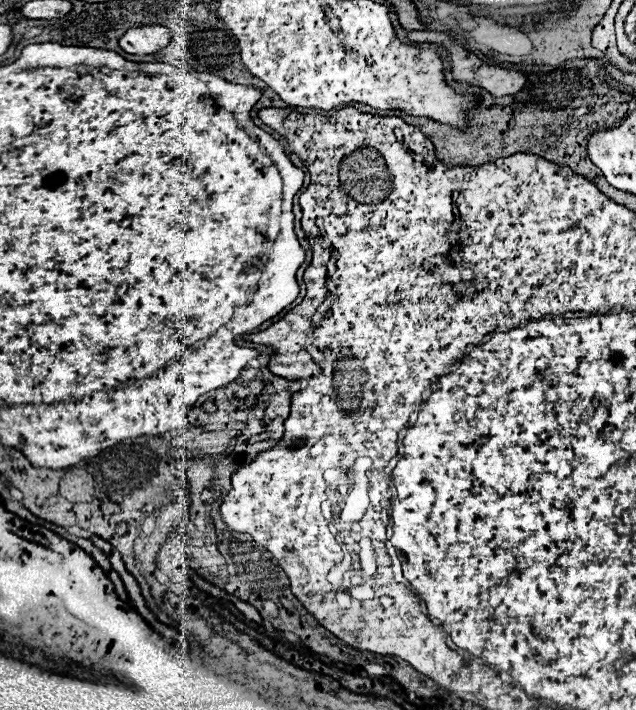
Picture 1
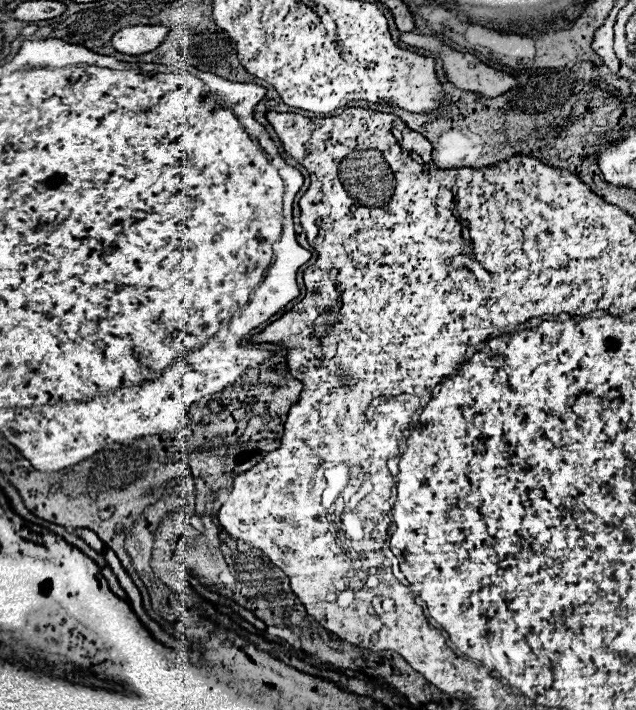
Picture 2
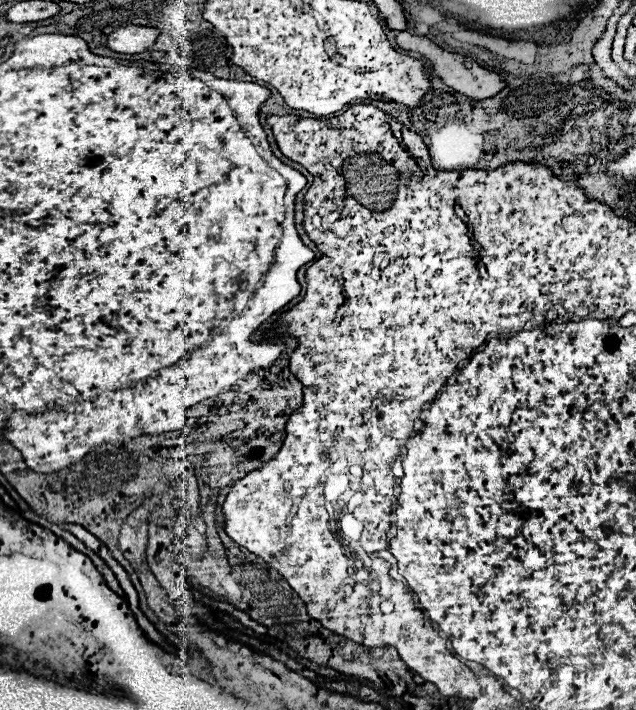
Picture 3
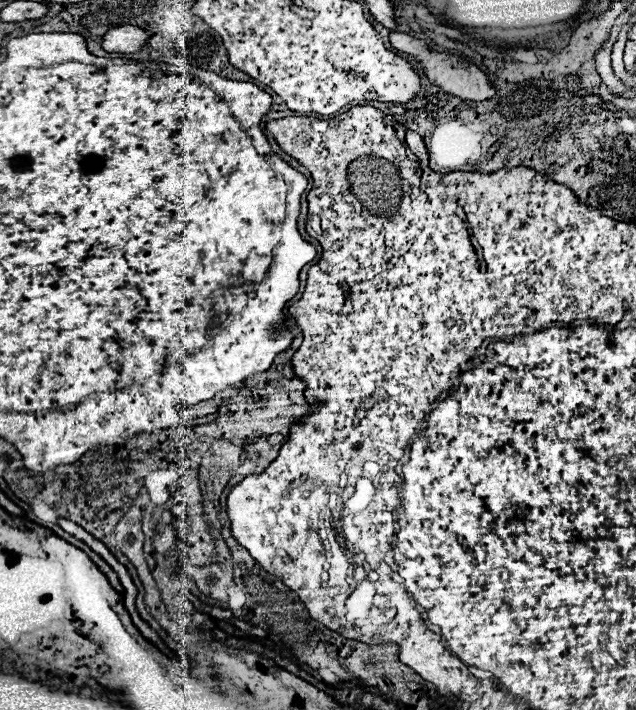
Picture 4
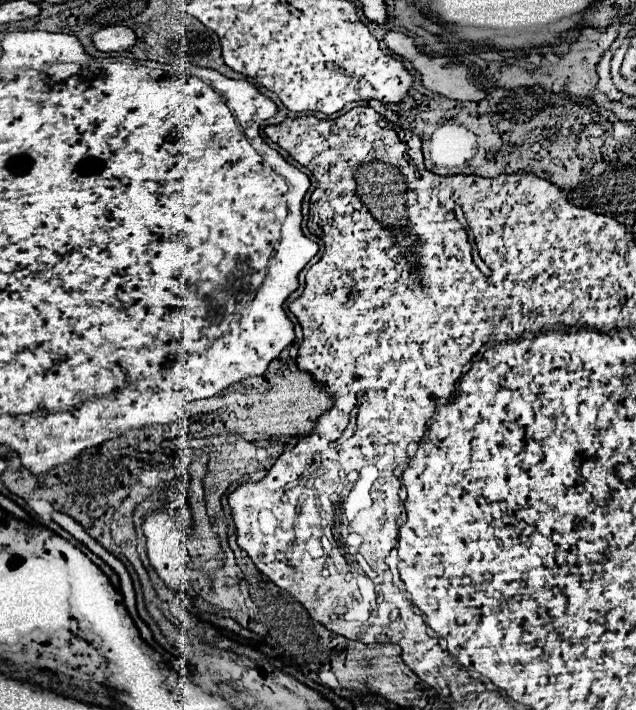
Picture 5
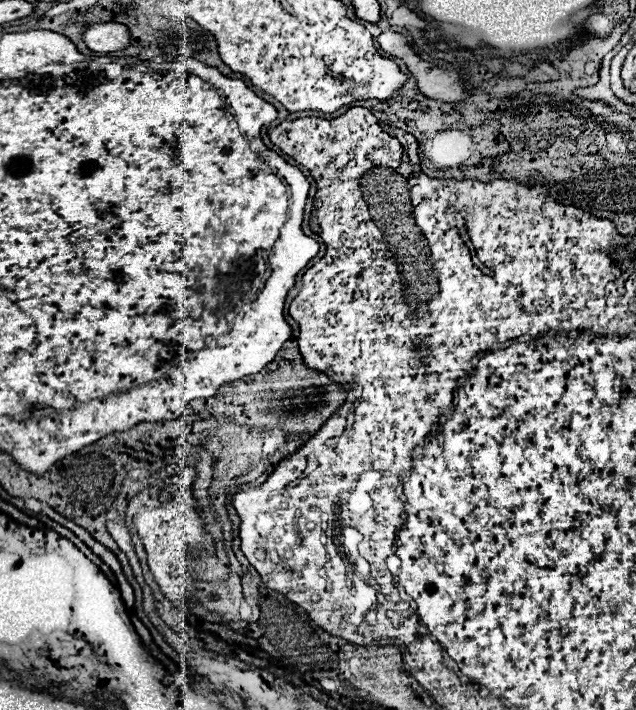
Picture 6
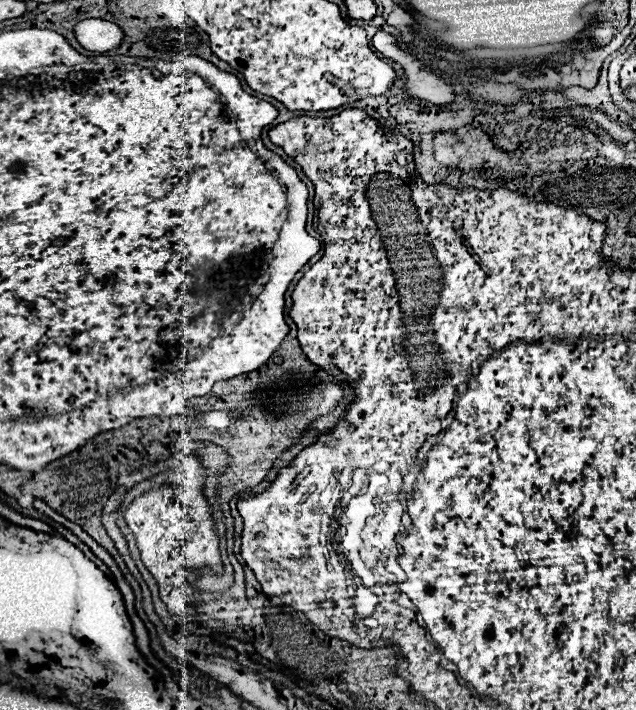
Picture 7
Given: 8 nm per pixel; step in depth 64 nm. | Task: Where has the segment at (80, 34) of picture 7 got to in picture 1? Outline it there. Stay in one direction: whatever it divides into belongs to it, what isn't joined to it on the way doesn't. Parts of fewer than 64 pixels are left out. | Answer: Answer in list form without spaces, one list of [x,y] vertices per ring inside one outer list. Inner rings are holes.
[[[138,26],[126,30],[118,38],[118,46],[128,54],[154,54],[170,42],[170,30],[166,26]]]

